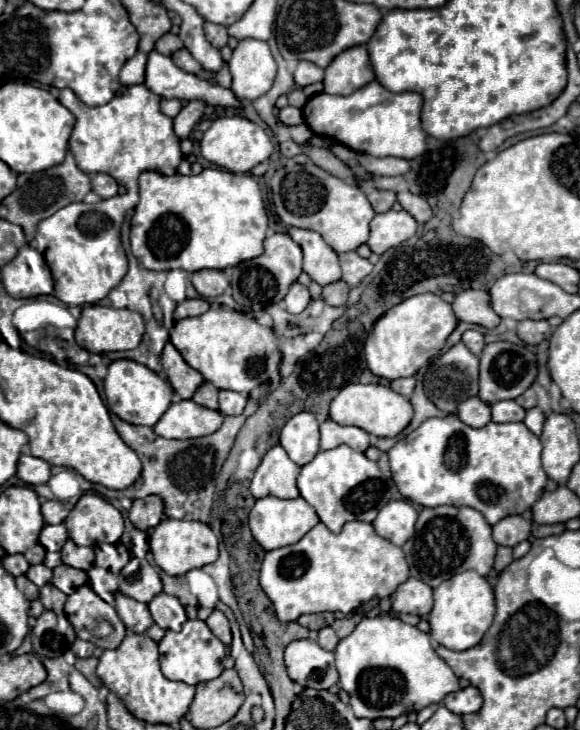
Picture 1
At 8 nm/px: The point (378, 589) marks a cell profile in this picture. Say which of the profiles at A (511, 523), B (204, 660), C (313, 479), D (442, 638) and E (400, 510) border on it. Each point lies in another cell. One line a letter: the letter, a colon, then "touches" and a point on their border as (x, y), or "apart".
A: apart
B: apart
C: touches (344, 525)
D: apart
E: touches (384, 537)

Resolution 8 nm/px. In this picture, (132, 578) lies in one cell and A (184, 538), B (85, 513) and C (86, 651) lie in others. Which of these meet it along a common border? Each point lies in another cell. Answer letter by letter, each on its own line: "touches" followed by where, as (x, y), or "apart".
A: touches (154, 565)
B: apart
C: apart

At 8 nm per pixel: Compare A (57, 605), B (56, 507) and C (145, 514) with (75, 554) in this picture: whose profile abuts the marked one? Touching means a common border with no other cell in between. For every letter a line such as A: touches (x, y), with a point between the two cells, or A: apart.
A: apart
B: apart
C: apart

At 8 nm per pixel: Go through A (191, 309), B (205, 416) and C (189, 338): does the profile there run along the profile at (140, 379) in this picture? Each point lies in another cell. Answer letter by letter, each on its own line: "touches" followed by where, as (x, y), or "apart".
A: apart
B: touches (163, 412)
C: apart

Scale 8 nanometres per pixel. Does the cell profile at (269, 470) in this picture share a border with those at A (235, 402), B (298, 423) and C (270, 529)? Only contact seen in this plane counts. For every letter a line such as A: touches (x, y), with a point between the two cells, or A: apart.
A: apart
B: touches (289, 456)
C: touches (278, 497)

